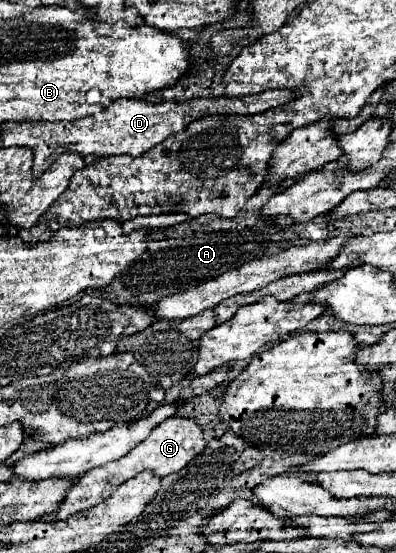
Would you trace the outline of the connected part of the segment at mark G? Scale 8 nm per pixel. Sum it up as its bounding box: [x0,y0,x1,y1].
[40,417,206,521]

